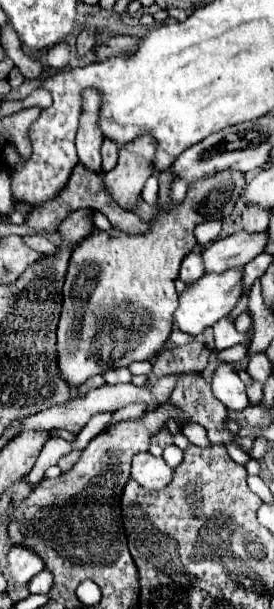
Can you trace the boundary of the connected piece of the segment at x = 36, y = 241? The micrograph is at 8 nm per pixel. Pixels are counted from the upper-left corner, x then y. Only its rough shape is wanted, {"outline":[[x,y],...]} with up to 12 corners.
{"outline":[[30,234],[22,238],[32,250],[40,254],[56,252],[56,244],[42,234]]}

